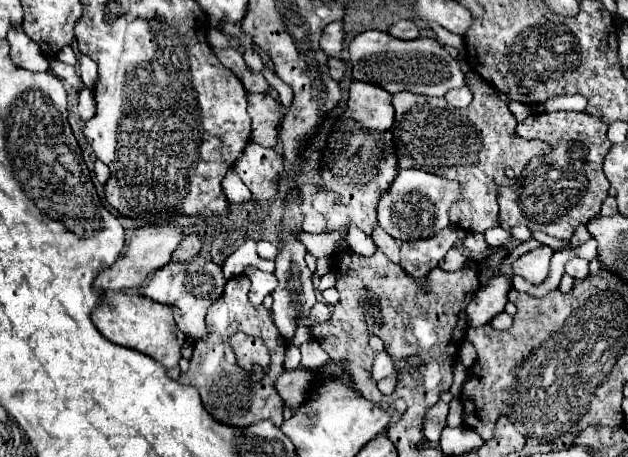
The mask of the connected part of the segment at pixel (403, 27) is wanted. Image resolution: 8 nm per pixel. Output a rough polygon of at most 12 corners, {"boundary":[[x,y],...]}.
{"boundary":[[398,20],[388,34],[402,40],[414,40],[420,30],[412,20]]}

